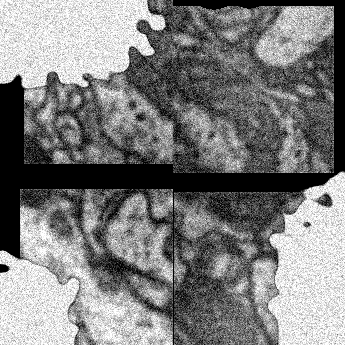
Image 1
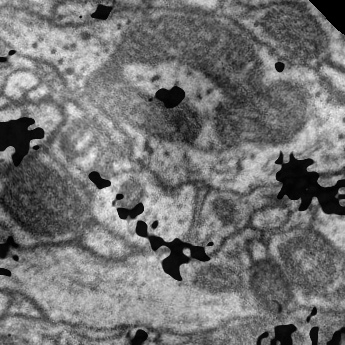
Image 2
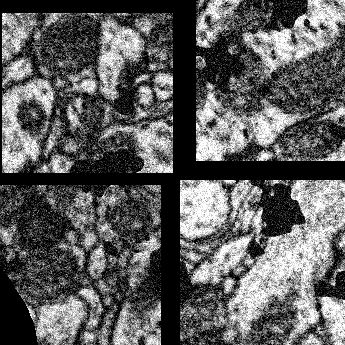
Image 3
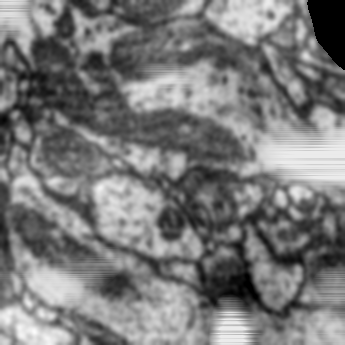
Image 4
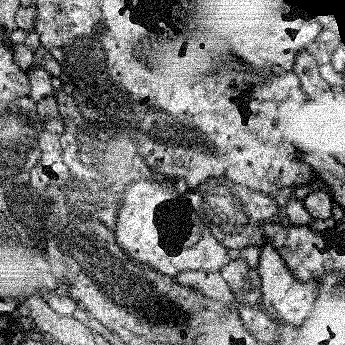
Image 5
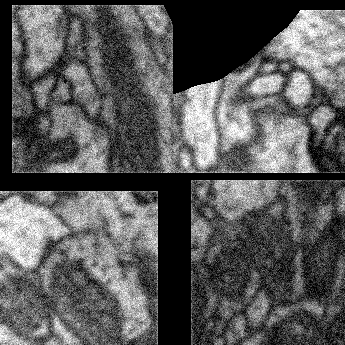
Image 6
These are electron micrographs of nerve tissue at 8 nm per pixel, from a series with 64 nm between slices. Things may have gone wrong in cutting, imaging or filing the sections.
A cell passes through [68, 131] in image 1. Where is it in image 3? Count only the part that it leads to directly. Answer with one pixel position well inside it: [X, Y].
[97, 267]

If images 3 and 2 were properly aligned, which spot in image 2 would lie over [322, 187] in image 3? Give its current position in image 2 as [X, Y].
[56, 289]

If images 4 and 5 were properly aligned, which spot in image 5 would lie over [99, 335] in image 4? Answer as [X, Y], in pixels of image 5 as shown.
[106, 336]

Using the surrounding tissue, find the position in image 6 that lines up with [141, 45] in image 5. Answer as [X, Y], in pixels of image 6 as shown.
[97, 325]

